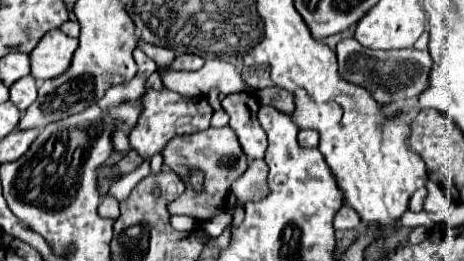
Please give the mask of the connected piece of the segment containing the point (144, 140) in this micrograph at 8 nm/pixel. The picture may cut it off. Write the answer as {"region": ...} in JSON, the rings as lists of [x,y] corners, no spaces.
{"region":[[[162,87],[160,91],[148,89],[144,93],[140,119],[136,121],[136,125],[130,131],[130,145],[132,145],[132,149],[138,151],[140,157],[144,157],[144,161],[150,161],[156,153],[162,151],[162,147],[174,135],[196,133],[196,131],[208,129],[212,113],[214,113],[214,109],[210,107],[206,97],[184,97],[176,91],[166,91],[166,87]]]}

